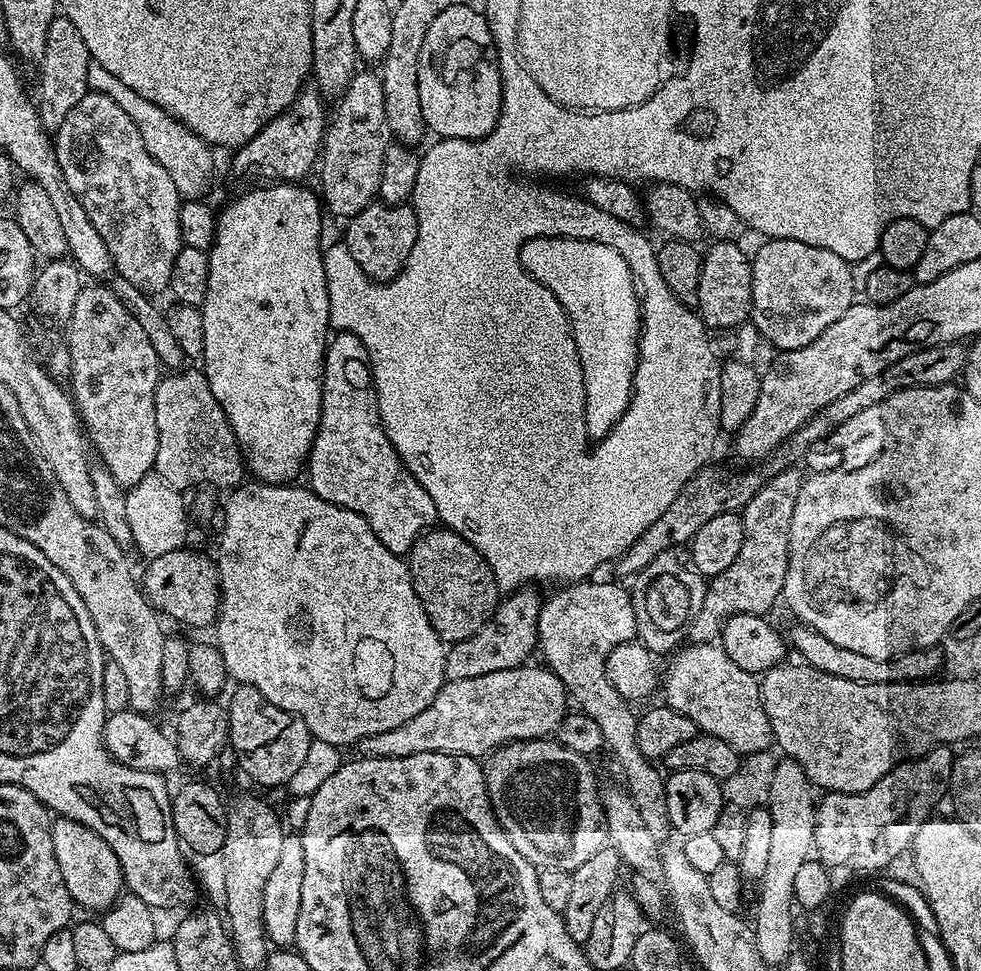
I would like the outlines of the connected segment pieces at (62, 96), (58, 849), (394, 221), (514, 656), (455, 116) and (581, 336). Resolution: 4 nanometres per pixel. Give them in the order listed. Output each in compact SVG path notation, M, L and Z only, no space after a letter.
M63 14L56 15L50 22L50 31L46 36L46 54L42 54L38 71L40 71L40 100L38 111L45 128L56 130L62 126L70 110L82 101L90 89L88 86L88 68L93 63L90 50L86 50L86 42L82 34L78 34L78 26L70 22Z
M56 818L51 821L50 827L54 858L58 858L58 870L62 870L62 882L66 882L66 890L70 890L73 905L80 907L81 904L84 908L93 908L96 914L103 913L125 887L124 875L114 850L103 838L94 834L94 830L82 826L82 822Z
M373 202L366 206L366 210L351 217L347 224L342 242L349 248L354 262L375 282L393 280L403 270L406 258L410 258L410 250L414 250L414 242L418 238L418 218L411 203Z
M532 586L517 588L515 592L505 595L496 605L496 613L487 620L470 638L451 645L444 653L445 681L462 678L478 678L482 674L497 672L503 668L519 668L524 660L538 648L538 614L542 596Z
M453 2L426 30L426 42L422 42L422 54L418 62L418 98L422 98L422 118L425 129L436 138L466 138L480 140L500 117L500 107L506 90L500 81L500 59L496 56L496 43L483 11L475 12L468 4Z
M539 236L538 238L530 238L520 247L520 265L523 266L535 280L542 282L542 286L546 286L546 290L550 290L550 294L554 294L554 298L558 298L558 302L564 308L564 313L568 315L568 320L572 324L572 337L576 343L578 358L582 366L582 378L584 379L584 421L586 422L586 430L593 441L599 442L611 432L612 428L619 422L622 414L628 408L628 403L632 401L632 379L636 373L636 358L640 338L640 301L636 299L636 287L632 281L630 266L626 266L626 258L622 258L622 254L618 254L618 250L614 250L602 242L594 242L593 240L571 240L565 236Z

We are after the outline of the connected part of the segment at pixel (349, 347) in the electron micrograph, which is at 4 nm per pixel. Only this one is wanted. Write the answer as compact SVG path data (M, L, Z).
M337 331L324 349L324 385L322 386L322 406L320 425L312 443L312 453L306 465L307 483L313 492L331 504L354 510L374 530L378 542L386 546L395 556L403 557L412 549L414 542L437 523L434 498L422 490L418 478L402 462L394 450L390 438L380 421L380 411L376 401L376 387L372 384L372 369L368 366L368 351L362 342L348 332Z

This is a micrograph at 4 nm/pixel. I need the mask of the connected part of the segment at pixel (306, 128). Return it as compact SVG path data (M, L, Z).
M301 91L287 112L275 116L258 130L258 134L254 134L254 138L235 149L232 164L242 179L252 180L248 182L300 182L311 168L313 171L317 167L320 149L324 147L326 101L319 91L308 91Z

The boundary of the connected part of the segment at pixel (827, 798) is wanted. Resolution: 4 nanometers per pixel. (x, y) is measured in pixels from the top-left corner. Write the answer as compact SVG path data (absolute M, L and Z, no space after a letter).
M937 746L922 756L905 760L886 773L865 792L828 792L819 797L814 826L814 852L829 869L853 868L856 872L880 872L900 855L907 853L918 830L933 815L936 803L948 796L954 752L951 747Z

